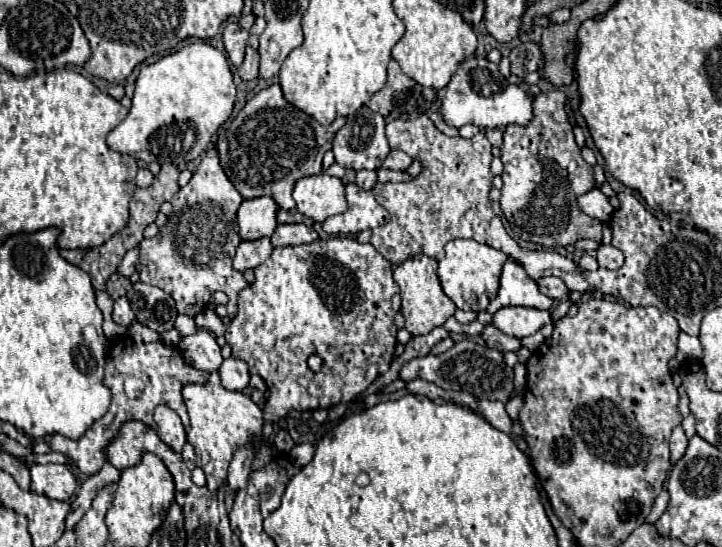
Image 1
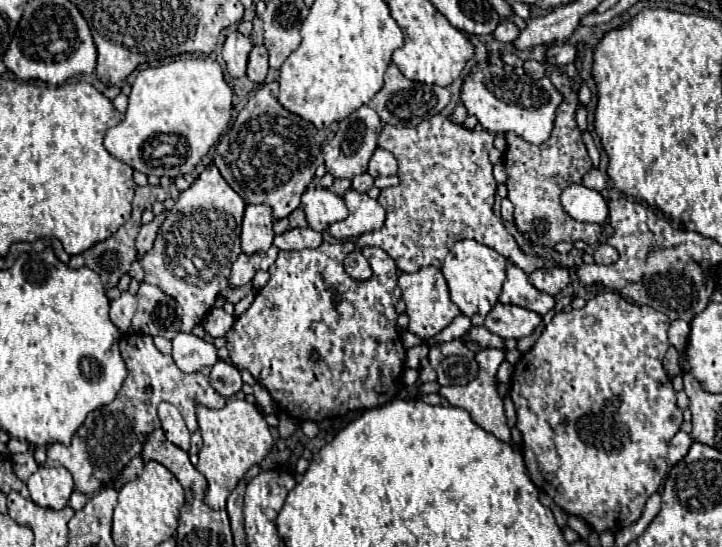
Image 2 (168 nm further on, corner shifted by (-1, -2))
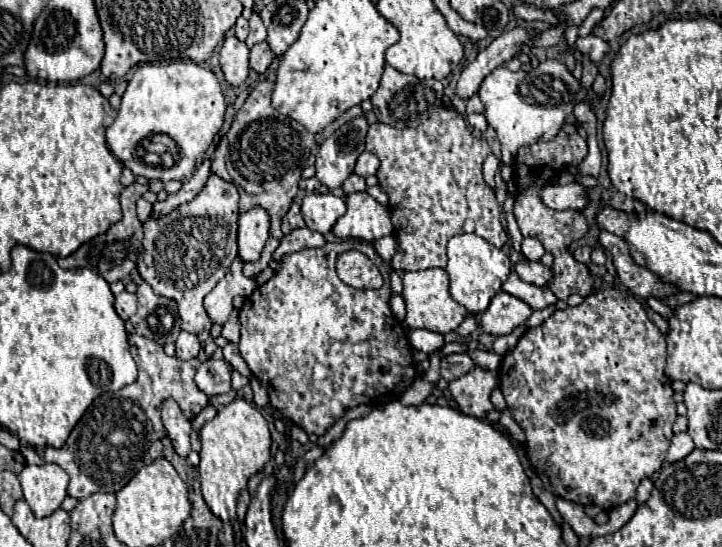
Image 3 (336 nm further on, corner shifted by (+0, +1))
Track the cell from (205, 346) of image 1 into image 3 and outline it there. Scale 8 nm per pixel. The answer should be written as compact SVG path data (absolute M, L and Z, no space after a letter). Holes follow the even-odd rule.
M180 331L178 339L176 339L176 357L180 359L192 359L196 357L200 351L200 341L194 333L186 333L186 331Z

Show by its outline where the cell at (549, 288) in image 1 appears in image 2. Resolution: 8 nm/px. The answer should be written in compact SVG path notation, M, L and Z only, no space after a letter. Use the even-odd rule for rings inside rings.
M553 268L553 270L537 270L533 274L529 274L529 282L551 296L557 296L559 292L563 292L569 284L569 272L565 268Z

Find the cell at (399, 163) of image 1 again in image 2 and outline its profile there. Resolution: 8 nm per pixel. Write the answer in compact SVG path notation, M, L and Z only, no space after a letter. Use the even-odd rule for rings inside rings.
M377 148L373 158L369 160L369 170L367 170L373 178L377 176L393 176L397 174L397 158L393 154L389 154L387 150Z

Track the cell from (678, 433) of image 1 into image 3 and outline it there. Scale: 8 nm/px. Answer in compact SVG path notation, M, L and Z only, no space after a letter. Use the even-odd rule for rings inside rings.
M688 433L674 435L672 443L668 447L668 453L666 453L666 461L670 461L670 463L680 461L680 459L688 457L694 449L696 449L696 445L694 445L694 441L692 441L692 437Z

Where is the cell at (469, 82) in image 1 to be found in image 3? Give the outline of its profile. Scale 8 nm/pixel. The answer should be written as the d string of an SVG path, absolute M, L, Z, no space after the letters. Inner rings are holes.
M546 59L528 73L512 73L506 67L498 67L482 81L478 95L484 103L488 125L498 133L504 165L512 165L520 147L536 141L552 141L560 133L574 107L582 101L588 101L588 91L558 59Z

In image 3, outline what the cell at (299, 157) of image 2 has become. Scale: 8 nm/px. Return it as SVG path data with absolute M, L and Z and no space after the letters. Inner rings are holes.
M260 81L252 89L246 103L236 113L232 127L212 153L212 173L238 185L240 211L248 211L252 207L266 209L270 215L270 237L280 241L284 237L280 231L280 221L298 193L302 165L314 165L320 139L272 107L272 89L274 85L268 81Z

